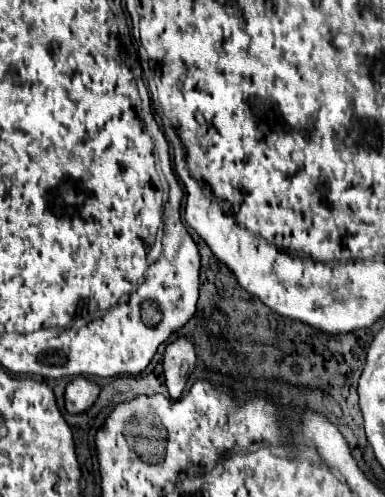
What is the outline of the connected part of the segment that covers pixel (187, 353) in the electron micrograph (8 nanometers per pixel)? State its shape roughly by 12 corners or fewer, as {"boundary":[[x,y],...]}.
{"boundary":[[178,338],[166,346],[164,378],[172,398],[180,398],[196,368],[194,344]]}

